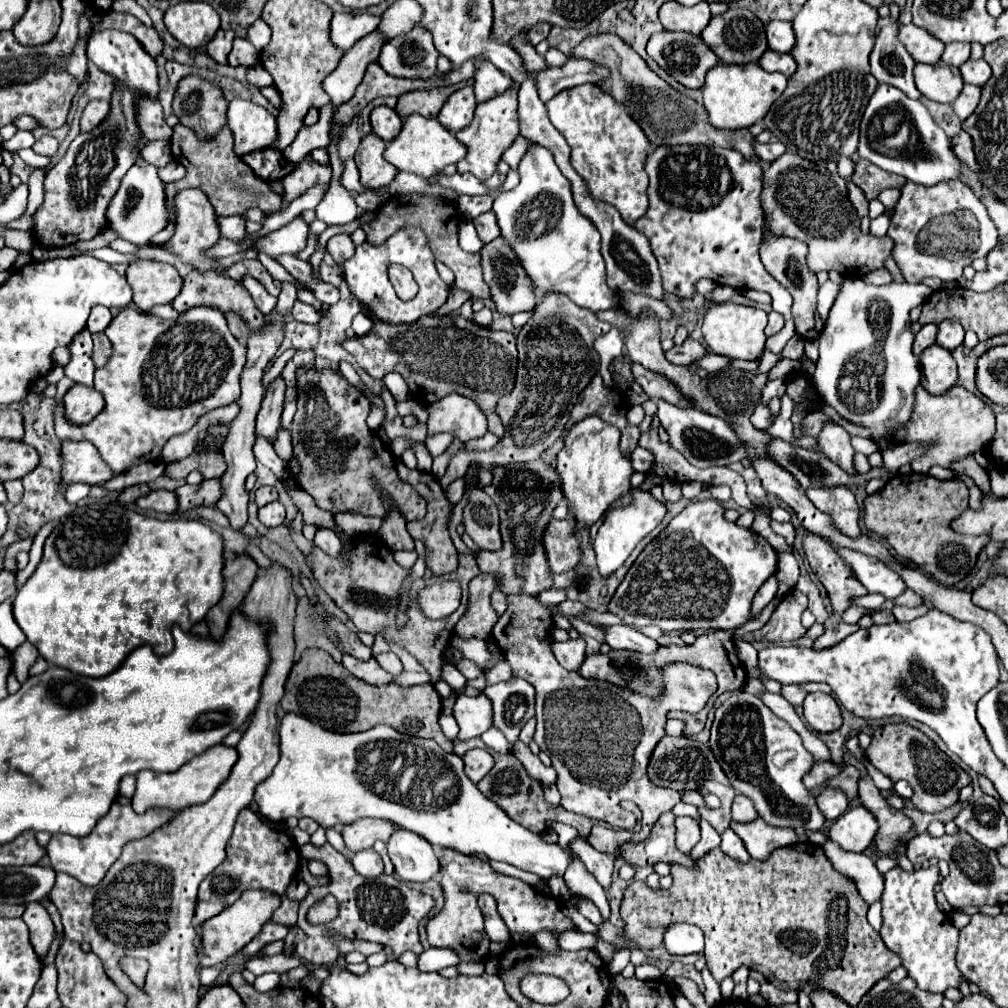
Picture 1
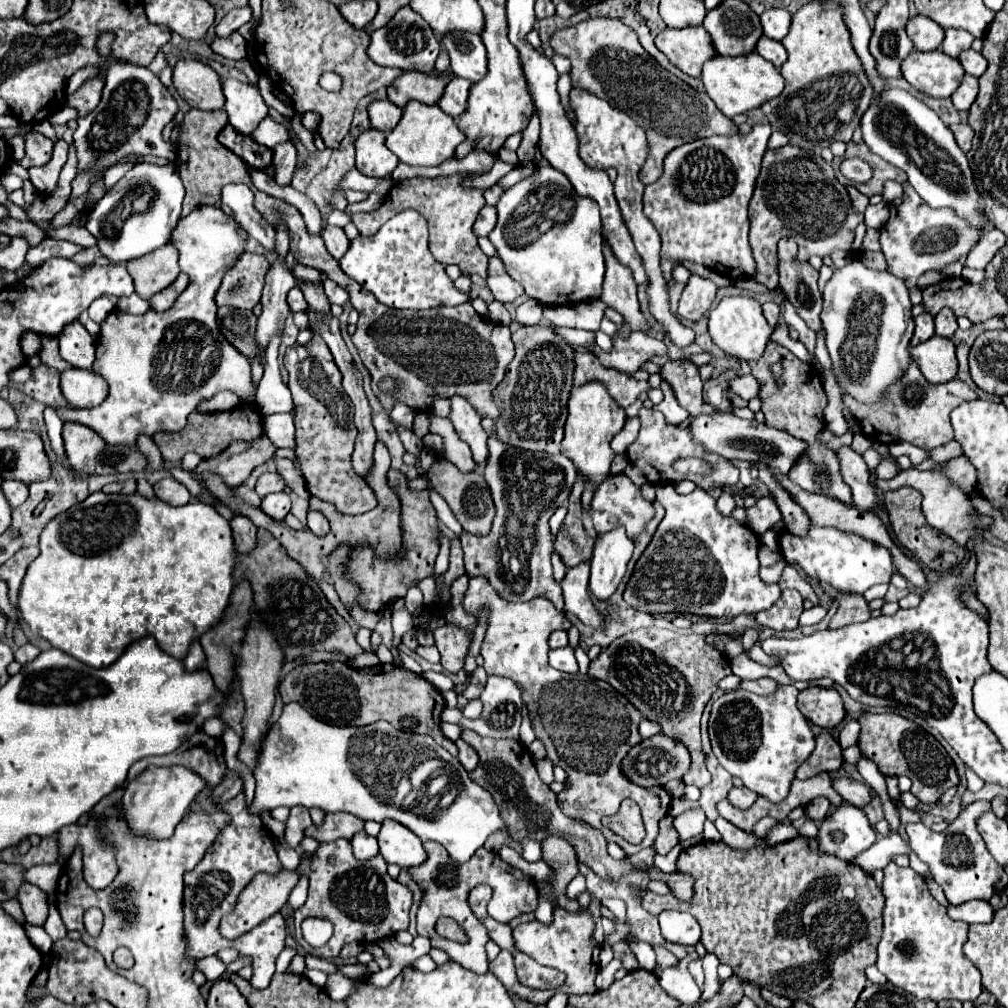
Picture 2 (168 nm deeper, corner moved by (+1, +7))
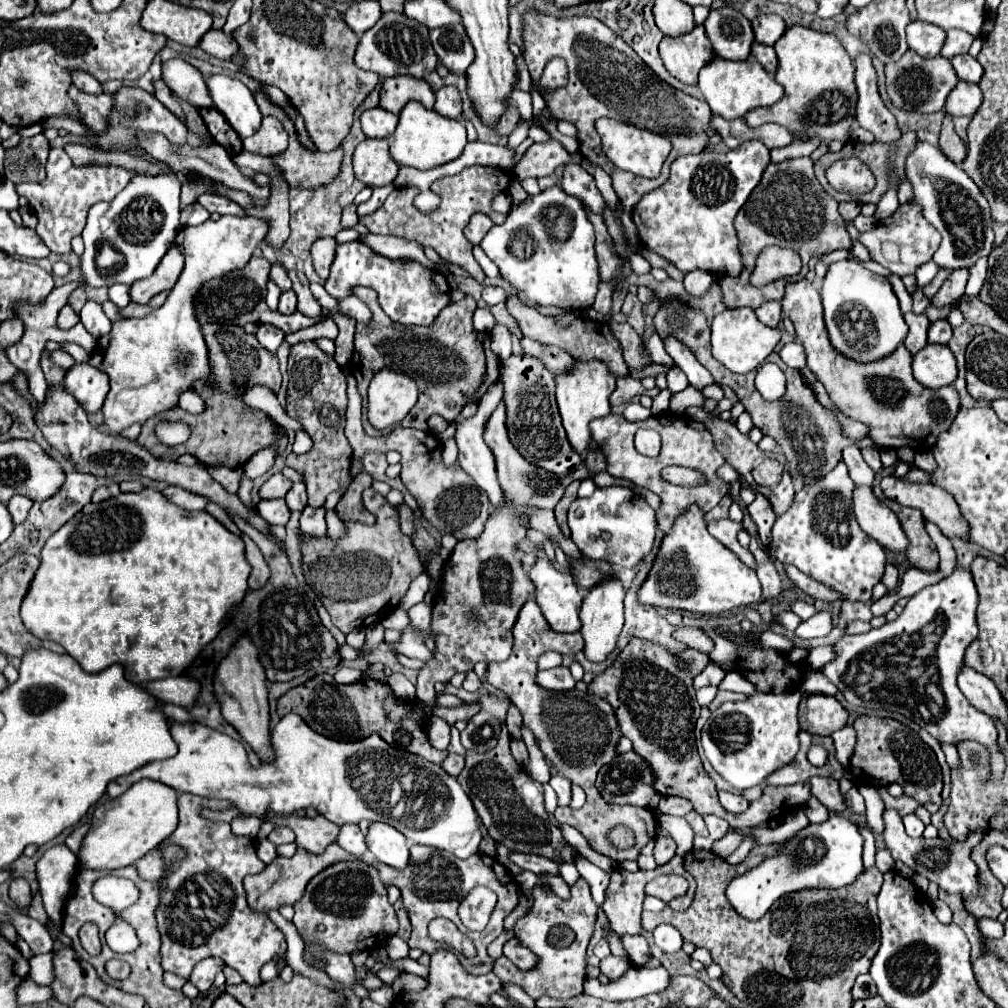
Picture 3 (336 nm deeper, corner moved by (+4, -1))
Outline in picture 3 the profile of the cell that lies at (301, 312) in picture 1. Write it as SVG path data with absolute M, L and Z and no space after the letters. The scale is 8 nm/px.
M283 291L281 293L281 297L279 297L279 307L277 307L277 311L279 313L293 313L297 309L297 295L295 295L295 291Z

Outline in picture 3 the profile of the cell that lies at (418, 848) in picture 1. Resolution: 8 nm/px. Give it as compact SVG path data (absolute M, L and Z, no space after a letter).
M371 823L365 843L373 857L385 865L403 869L403 865L409 861L407 839L387 823Z

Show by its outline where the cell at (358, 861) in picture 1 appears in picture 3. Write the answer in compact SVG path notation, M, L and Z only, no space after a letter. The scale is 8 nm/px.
M345 823L341 829L339 829L339 835L335 839L337 845L341 845L345 851L353 853L353 855L363 855L367 851L367 845L365 845L365 835L359 831L357 825L353 823Z

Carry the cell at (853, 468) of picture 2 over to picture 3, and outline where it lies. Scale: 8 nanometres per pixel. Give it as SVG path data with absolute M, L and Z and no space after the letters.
M855 487L853 507L861 529L871 535L883 549L891 549L893 553L907 551L909 539L897 515L873 495L871 487Z

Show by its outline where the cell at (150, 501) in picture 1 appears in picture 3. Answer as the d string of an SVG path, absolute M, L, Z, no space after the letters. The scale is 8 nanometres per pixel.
M167 487L167 489L163 489L163 495L171 503L175 503L181 509L187 509L187 511L201 511L209 503L205 497L201 497L197 493L191 493L191 491L185 491L181 487Z

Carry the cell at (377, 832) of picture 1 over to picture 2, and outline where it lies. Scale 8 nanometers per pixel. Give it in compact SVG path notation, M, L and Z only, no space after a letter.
M326 813L322 827L308 827L305 836L316 837L320 843L334 841L334 839L352 839L358 831L364 829L364 819L350 815L350 813Z

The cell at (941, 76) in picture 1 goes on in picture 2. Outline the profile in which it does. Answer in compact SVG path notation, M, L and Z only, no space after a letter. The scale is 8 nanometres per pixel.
M912 51L902 63L902 73L914 89L930 97L952 97L964 77L960 61L942 51Z

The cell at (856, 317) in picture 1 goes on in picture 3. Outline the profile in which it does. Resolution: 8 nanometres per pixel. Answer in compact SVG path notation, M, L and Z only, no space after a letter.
M853 259L837 261L829 265L821 287L821 299L825 309L825 325L829 339L839 353L857 359L861 363L875 361L893 353L907 335L907 325L899 309L899 299L887 277L881 277Z

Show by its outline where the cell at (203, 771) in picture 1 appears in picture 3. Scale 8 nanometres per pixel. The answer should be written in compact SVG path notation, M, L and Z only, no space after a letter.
M143 779L115 799L107 799L93 811L91 829L83 837L77 853L77 865L93 871L115 871L135 865L143 855L155 849L177 827L177 797L179 793L163 783Z

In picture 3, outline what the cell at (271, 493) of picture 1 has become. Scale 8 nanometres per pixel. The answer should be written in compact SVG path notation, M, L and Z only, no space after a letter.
M275 473L273 477L269 477L265 481L265 485L261 487L261 497L263 499L277 499L277 497L285 497L287 491L291 489L291 481L283 475L283 473Z

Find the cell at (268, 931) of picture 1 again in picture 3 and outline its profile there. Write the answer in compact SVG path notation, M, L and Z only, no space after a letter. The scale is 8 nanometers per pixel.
M207 957L207 959L203 959L203 961L199 961L197 965L195 965L195 969L193 969L193 975L191 975L191 983L201 991L201 993L205 993L211 985L213 985L213 981L215 981L215 975L223 969L223 961L221 959L217 959L217 957Z

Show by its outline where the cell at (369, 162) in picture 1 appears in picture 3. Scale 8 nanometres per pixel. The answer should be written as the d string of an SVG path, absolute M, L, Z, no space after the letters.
M365 139L363 143L359 143L353 153L353 167L355 167L355 177L369 187L381 187L383 183L387 183L387 185L393 183L393 179L397 177L397 171L399 171L399 165L389 155L387 139Z

